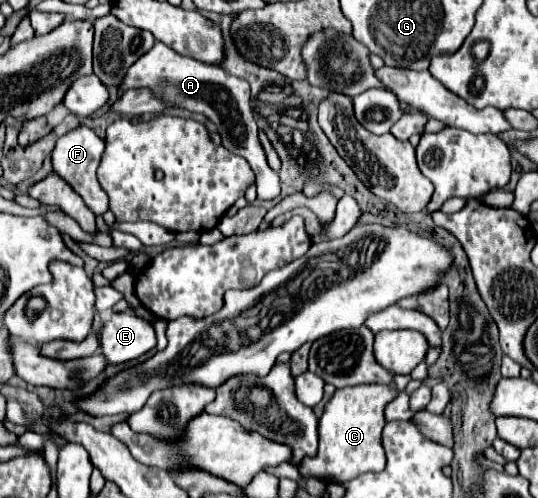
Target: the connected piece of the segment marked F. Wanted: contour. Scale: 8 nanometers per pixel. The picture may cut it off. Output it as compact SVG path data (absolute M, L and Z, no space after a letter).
M80 126L68 134L64 134L54 152L52 152L52 168L54 168L54 174L60 176L64 182L68 182L68 186L72 186L72 190L76 194L82 196L82 200L86 202L86 206L96 214L96 216L102 216L108 212L108 194L104 194L104 188L100 186L98 178L96 178L96 168L100 164L100 156L104 152L104 140L98 138L94 134L94 130L86 128L86 126Z

